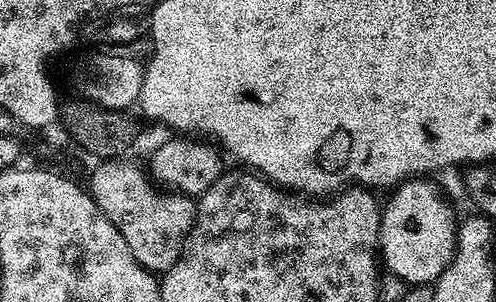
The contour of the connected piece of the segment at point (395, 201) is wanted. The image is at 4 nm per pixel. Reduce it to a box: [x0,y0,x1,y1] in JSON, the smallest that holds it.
[379,177,458,285]

